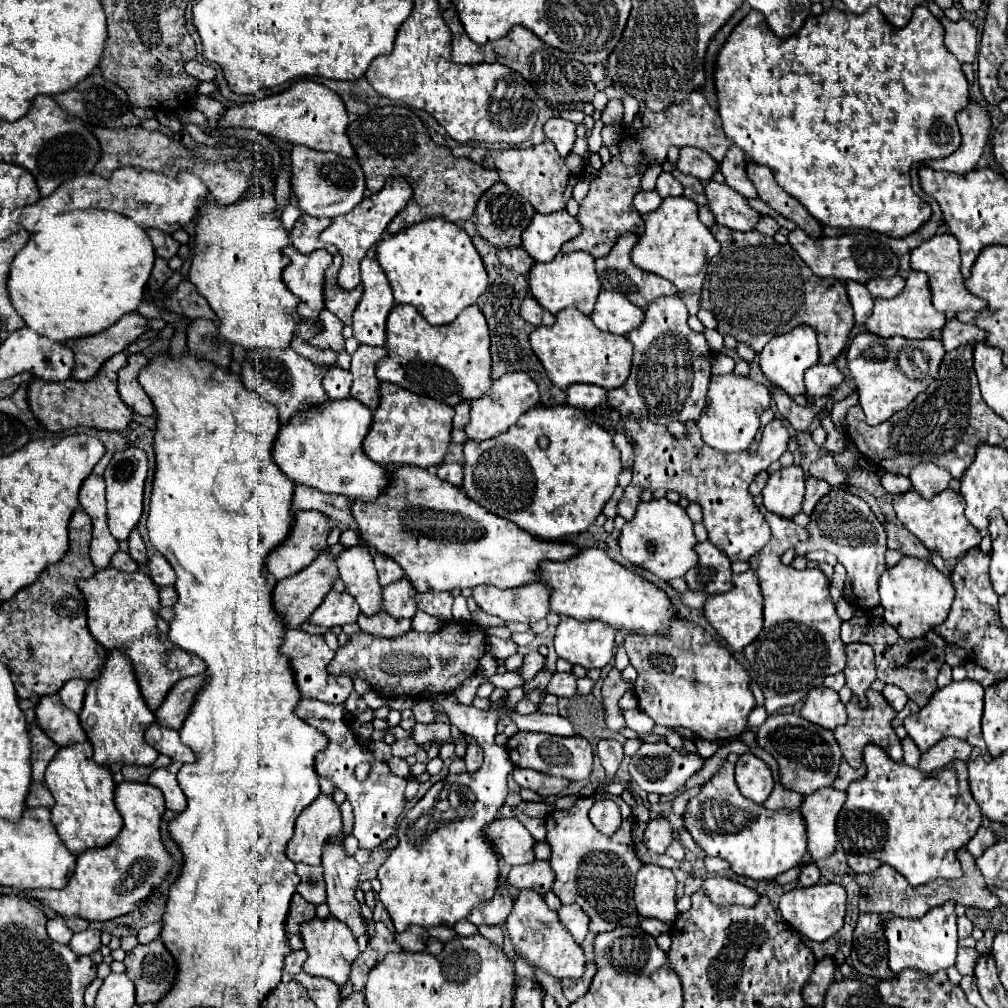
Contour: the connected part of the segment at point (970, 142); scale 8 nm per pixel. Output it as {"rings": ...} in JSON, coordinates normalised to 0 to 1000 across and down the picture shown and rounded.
{"rings":[[[960,103],[960,107],[950,113],[950,125],[954,131],[954,143],[952,147],[935,159],[919,159],[917,163],[927,167],[927,169],[938,169],[946,173],[958,173],[968,167],[974,149],[980,141],[980,131],[982,131],[982,115],[978,109],[970,103]]]}

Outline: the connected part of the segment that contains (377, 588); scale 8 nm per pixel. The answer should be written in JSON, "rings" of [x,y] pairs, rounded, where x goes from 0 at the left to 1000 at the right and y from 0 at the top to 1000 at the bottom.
{"rings":[[[341,544],[333,552],[335,573],[341,577],[343,587],[353,593],[359,609],[369,611],[375,607],[375,599],[379,597],[379,581],[375,579],[373,563],[369,550],[363,544]]]}

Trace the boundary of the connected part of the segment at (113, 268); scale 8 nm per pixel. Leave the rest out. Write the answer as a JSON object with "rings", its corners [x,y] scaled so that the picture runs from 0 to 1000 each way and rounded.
{"rings":[[[73,208],[54,214],[30,234],[28,242],[12,258],[6,286],[14,308],[22,313],[30,327],[50,337],[63,339],[95,331],[117,319],[123,312],[133,310],[141,300],[153,256],[155,252],[147,232],[129,216],[109,208]]]}

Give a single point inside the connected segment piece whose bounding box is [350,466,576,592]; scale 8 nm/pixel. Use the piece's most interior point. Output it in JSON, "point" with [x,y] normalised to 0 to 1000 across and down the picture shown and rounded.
{"point":[438,536]}

